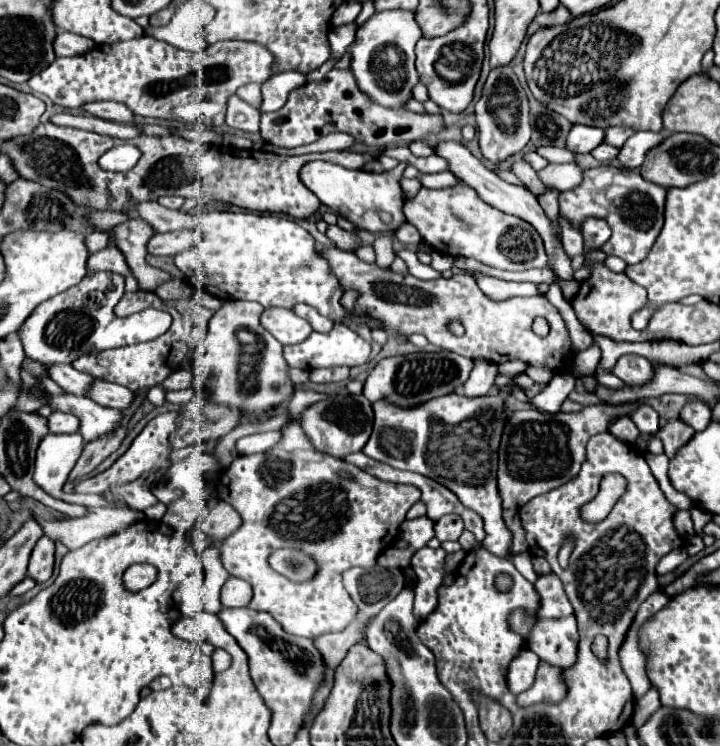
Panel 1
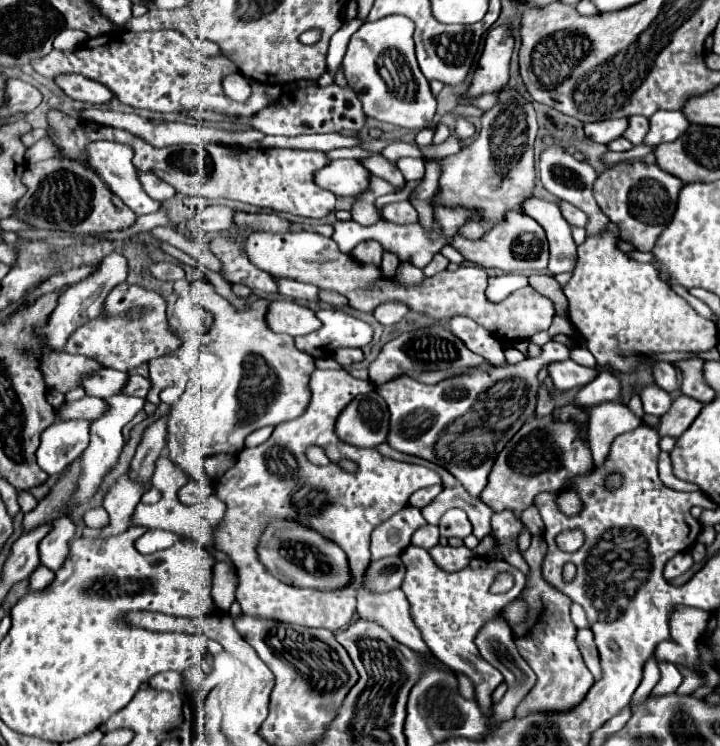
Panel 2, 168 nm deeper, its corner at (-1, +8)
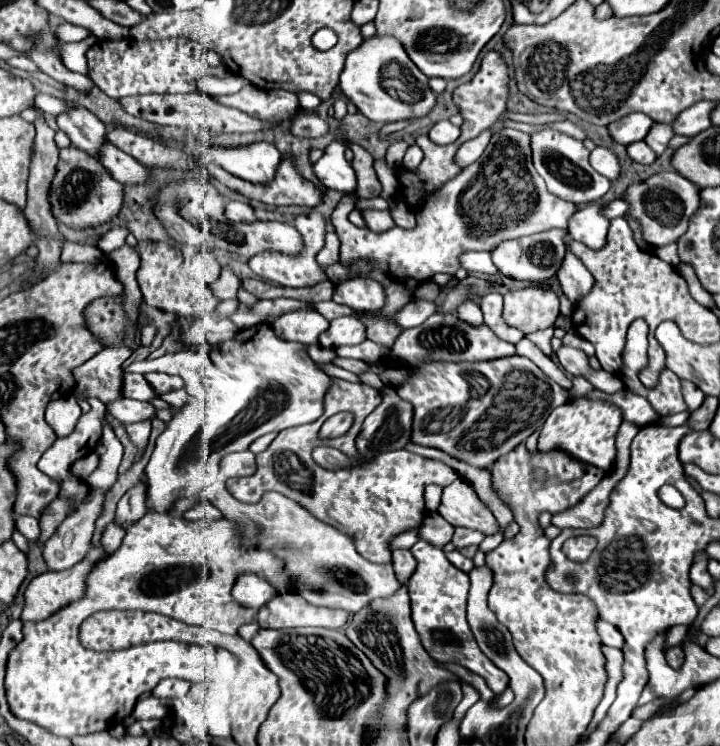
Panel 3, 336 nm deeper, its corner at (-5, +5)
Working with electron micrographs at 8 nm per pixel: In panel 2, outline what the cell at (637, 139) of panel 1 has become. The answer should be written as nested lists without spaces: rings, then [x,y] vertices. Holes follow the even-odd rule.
[[[657,111],[649,117],[649,131],[647,139],[643,139],[643,145],[657,147],[661,143],[675,141],[687,127],[689,121],[683,117],[681,111]]]

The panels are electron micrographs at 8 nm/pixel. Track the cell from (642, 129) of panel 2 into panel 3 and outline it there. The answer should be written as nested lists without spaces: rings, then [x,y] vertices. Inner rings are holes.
[[[655,124],[651,130],[649,130],[649,134],[647,134],[647,138],[645,138],[645,142],[661,156],[665,150],[667,150],[667,144],[669,144],[669,140],[675,136],[675,132],[671,130],[671,126],[667,124],[667,126],[663,126],[663,124]]]

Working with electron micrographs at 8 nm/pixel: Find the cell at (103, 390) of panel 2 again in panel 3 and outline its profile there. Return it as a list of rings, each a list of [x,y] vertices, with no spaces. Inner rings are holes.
[[[125,374],[123,376],[123,396],[135,398],[135,400],[151,400],[151,398],[157,398],[159,394],[143,378],[143,374]]]

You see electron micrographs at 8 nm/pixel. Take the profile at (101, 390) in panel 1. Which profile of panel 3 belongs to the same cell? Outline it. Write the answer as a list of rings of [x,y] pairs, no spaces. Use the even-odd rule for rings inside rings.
[[[151,372],[145,376],[147,382],[151,382],[151,386],[159,392],[159,394],[165,394],[165,392],[171,392],[177,388],[177,376],[169,376],[169,374],[157,374],[157,372]]]

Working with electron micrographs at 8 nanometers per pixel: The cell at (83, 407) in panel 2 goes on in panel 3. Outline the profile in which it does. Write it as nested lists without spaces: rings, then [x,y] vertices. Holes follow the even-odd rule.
[[[121,398],[117,402],[107,404],[107,412],[111,416],[115,416],[117,420],[121,420],[123,424],[131,424],[131,422],[143,422],[143,420],[155,418],[157,408],[151,406],[151,402],[139,402],[139,400],[131,400],[131,398]]]

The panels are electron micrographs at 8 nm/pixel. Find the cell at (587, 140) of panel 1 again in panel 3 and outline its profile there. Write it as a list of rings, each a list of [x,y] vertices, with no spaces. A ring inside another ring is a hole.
[[[629,114],[627,118],[621,118],[619,122],[613,122],[609,126],[609,132],[615,142],[629,146],[631,142],[639,142],[647,136],[647,130],[651,130],[653,120],[645,114]]]

